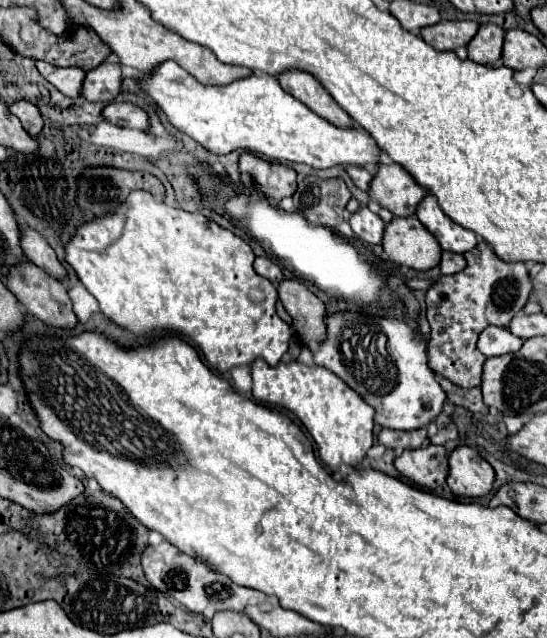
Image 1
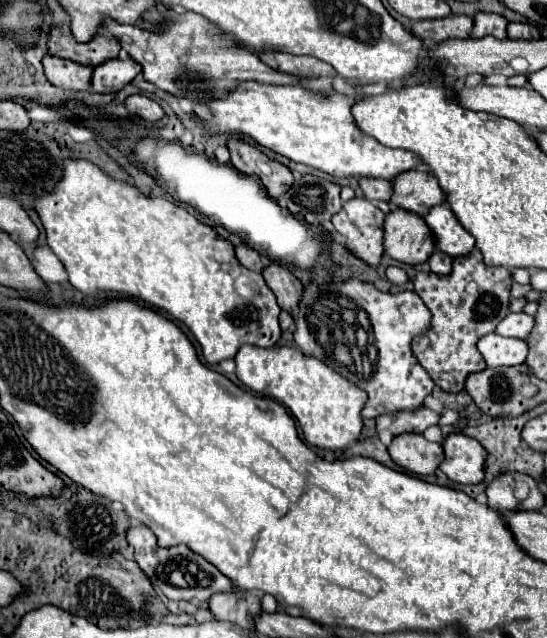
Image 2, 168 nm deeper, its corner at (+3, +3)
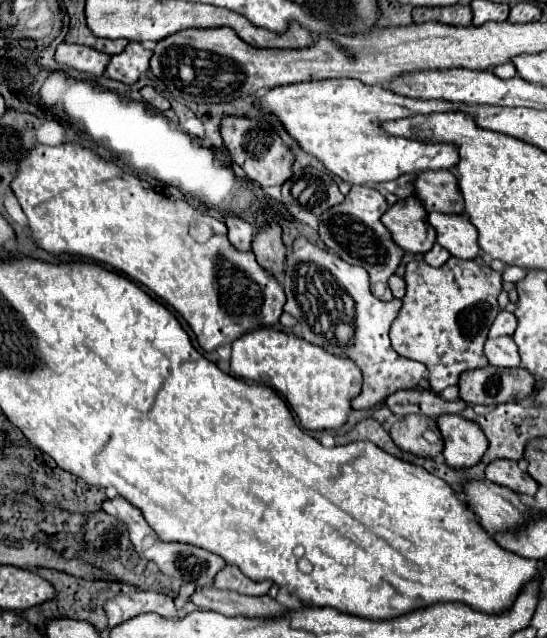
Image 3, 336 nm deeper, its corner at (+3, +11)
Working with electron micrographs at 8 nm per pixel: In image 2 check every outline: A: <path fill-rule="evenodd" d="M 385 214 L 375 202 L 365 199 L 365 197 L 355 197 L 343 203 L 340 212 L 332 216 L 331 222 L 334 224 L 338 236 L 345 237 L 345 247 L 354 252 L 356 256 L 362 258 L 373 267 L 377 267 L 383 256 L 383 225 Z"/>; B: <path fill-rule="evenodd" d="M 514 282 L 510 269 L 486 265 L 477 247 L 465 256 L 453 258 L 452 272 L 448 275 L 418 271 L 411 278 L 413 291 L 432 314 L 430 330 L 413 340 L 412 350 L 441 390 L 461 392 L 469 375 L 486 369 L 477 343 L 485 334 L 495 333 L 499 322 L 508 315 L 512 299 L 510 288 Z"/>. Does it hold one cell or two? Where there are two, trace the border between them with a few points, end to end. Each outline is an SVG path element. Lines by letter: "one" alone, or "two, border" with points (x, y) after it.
A: one
B: one

